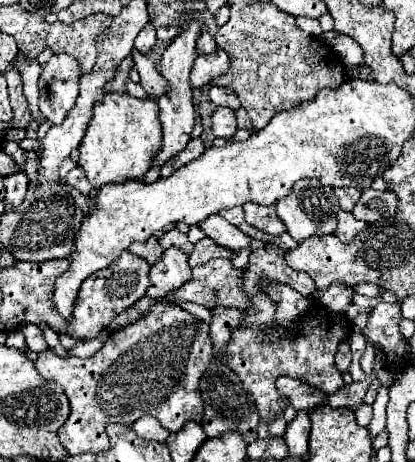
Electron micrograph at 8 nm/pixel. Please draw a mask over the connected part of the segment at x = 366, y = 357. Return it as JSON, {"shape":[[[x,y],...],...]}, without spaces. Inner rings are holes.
{"shape":[[[369,343],[367,345],[367,349],[365,349],[365,353],[363,353],[363,357],[361,357],[361,367],[363,367],[363,371],[365,371],[365,375],[371,375],[373,373],[373,365],[375,365],[375,345],[373,343]]]}

